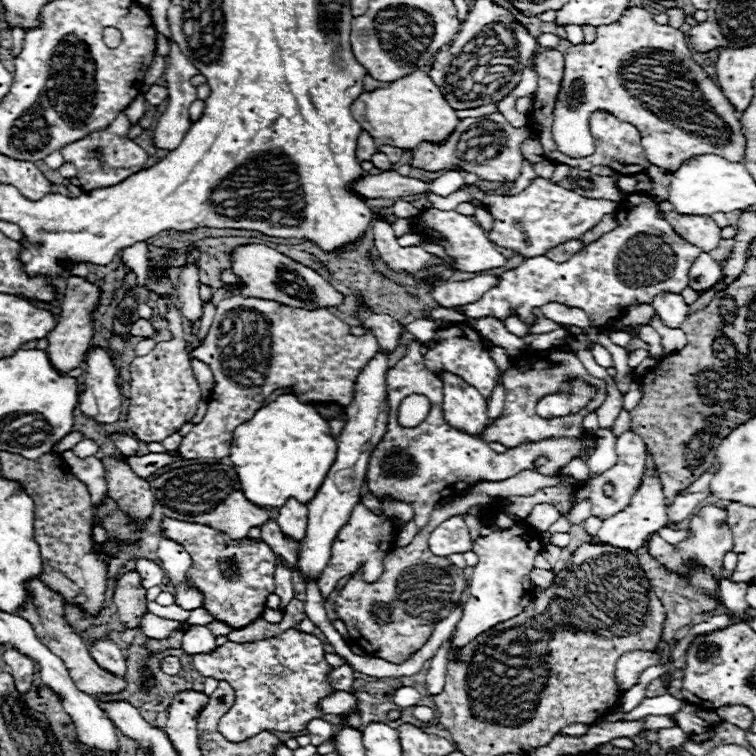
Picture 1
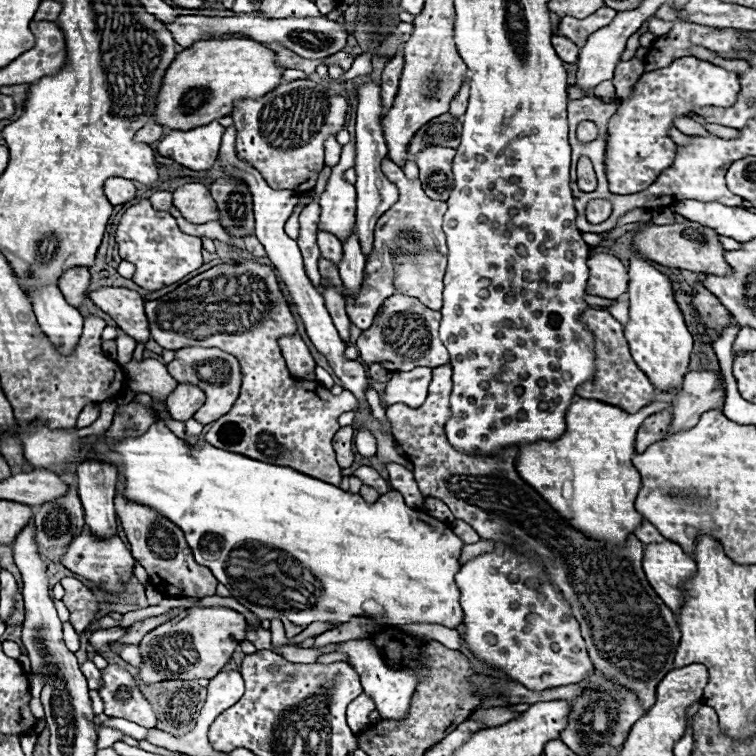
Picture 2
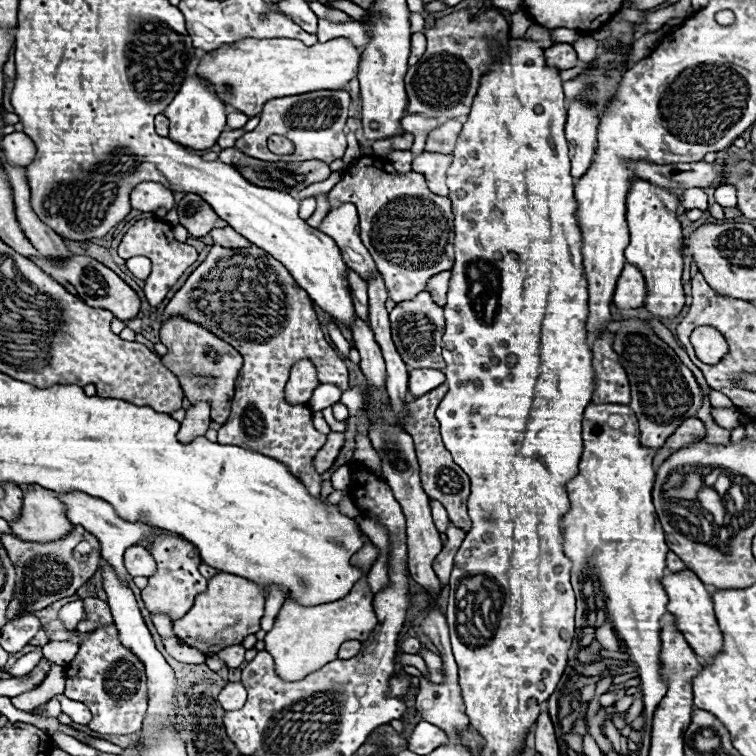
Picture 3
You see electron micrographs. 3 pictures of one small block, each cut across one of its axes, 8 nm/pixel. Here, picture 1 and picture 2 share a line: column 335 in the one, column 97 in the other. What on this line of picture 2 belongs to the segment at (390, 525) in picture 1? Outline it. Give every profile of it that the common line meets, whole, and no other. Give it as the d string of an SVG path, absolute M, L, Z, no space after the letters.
M84 530L78 538L74 538L74 542L70 542L62 564L68 570L84 576L86 580L92 580L104 592L106 602L114 604L120 600L120 594L126 590L126 582L134 572L136 560L132 558L130 548L118 536L112 536L110 540L98 540L88 530Z

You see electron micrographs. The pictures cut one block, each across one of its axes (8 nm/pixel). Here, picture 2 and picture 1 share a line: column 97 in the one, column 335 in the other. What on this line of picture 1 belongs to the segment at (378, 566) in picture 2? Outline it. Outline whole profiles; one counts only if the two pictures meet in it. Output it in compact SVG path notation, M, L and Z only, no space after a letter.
M282 394L268 406L262 406L252 420L240 424L234 430L234 440L232 440L232 464L234 470L240 478L242 492L244 496L262 508L280 508L288 498L296 498L300 502L310 502L320 484L324 482L330 466L336 460L336 440L330 436L330 426L328 420L324 420L312 406L302 404L296 396L292 394Z

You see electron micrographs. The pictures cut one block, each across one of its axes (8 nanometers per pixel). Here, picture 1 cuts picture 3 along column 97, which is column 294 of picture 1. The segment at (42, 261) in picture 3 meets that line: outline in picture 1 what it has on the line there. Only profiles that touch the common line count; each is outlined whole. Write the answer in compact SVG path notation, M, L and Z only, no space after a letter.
M244 244L244 246L234 248L232 272L240 278L240 282L244 286L240 286L240 288L224 286L224 288L230 292L238 290L242 296L248 296L248 298L276 300L276 302L284 302L292 308L304 308L304 310L316 310L320 306L324 306L324 308L338 306L344 300L344 296L338 290L334 290L318 272L314 272L312 268L308 268L300 262L294 262L292 258L280 254L278 250L262 246L262 244Z

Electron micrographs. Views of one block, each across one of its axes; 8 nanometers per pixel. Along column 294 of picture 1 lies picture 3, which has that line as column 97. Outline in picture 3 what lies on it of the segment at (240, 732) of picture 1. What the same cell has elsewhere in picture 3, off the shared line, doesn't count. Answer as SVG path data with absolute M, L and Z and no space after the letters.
M114 624L96 628L88 640L82 642L76 658L66 666L66 692L70 700L82 702L90 708L92 712L92 722L88 724L94 732L100 734L132 734L142 730L144 714L148 708L148 696L146 696L146 674L144 674L144 664L130 652L126 650L120 640L118 640L118 630Z

